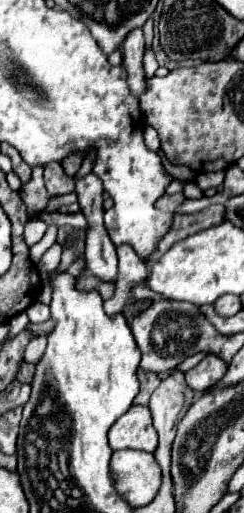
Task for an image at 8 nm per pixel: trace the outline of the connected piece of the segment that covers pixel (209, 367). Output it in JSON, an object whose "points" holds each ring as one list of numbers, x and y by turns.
{"points":[[206,354,198,366,186,372,186,384,196,392,206,392,218,380,222,380,226,370,228,370,228,364,222,358,214,354]]}

